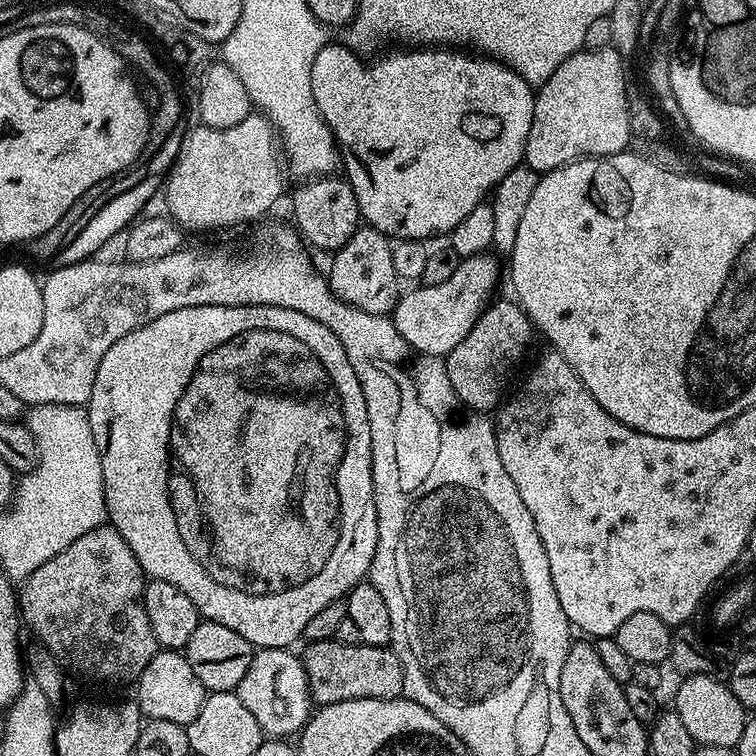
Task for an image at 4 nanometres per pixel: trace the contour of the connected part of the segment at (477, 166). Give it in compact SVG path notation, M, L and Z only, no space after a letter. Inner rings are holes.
M329 42L322 50L318 50L314 66L310 66L310 90L314 94L318 110L324 115L324 121L330 126L332 136L336 139L342 168L348 171L346 179L354 190L354 198L358 198L358 210L363 223L369 228L377 228L385 236L397 241L424 240L435 232L451 233L452 228L458 226L458 222L462 222L462 218L466 218L470 210L474 210L474 206L485 203L486 197L498 182L502 182L502 178L506 178L506 174L521 167L526 138L530 138L530 126L534 122L536 92L533 85L526 83L512 68L483 54L469 54L467 51L453 50L448 46L416 46L411 50L400 51L404 52L392 52L373 64L364 64L363 58L360 57L363 55L357 54L343 43Z

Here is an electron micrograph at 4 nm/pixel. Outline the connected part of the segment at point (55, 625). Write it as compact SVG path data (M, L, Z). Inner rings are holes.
M101 526L90 530L90 534L82 534L82 538L70 542L70 546L66 546L66 550L62 550L62 554L50 558L50 562L46 562L42 566L38 566L38 570L34 570L34 574L30 574L27 580L19 585L18 615L26 625L27 631L29 628L36 635L35 639L50 649L56 655L57 660L63 662L67 667L69 664L74 671L81 672L82 675L89 676L92 680L117 680L120 684L126 683L127 680L135 682L139 680L142 670L146 670L150 658L154 658L158 651L154 630L150 630L150 622L146 618L146 610L144 609L145 583L146 577L140 569L138 558L134 558L130 546L122 538L122 534L118 534L111 526Z

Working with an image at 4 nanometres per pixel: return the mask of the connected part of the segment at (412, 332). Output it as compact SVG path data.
M492 254L465 256L447 282L439 286L416 286L413 292L405 291L397 299L390 315L398 334L406 338L413 350L421 352L423 356L447 358L450 350L454 350L454 346L458 346L458 342L470 334L474 322L478 322L493 299L492 291L500 280L500 264L495 258Z

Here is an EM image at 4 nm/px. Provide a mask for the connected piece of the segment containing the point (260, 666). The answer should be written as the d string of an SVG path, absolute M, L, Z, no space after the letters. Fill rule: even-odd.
M262 648L253 655L246 678L234 689L236 697L254 714L268 738L292 738L303 729L314 712L304 661L286 648Z

